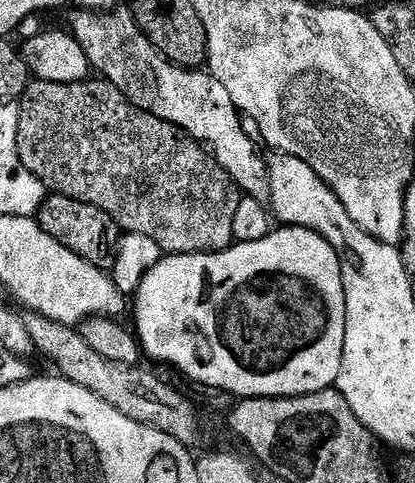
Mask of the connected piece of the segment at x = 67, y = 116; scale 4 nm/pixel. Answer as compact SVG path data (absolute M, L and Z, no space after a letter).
M87 78L71 84L57 84L56 82L31 79L29 86L26 87L26 93L22 95L20 101L18 153L20 154L20 162L24 162L26 169L32 174L36 174L36 178L40 178L47 193L55 196L67 196L76 202L84 202L104 210L104 214L112 217L123 233L145 234L147 238L152 238L152 242L156 242L156 246L162 248L163 253L223 252L235 243L232 222L236 214L236 206L240 206L243 197L243 193L238 191L237 182L228 175L224 166L220 166L214 161L209 151L197 140L187 136L185 132L181 132L172 122L164 122L160 118L140 110L132 102L128 102L128 98L124 98L124 94L120 94L120 90L116 90L116 86L112 86L106 80Z

